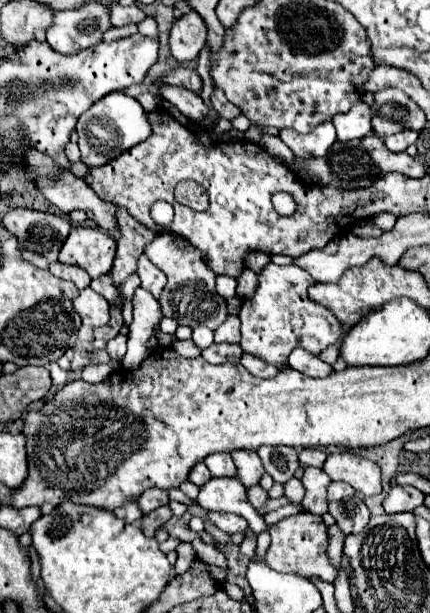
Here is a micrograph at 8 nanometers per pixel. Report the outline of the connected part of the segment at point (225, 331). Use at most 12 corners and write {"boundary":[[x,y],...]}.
{"boundary":[[239,318],[227,320],[215,330],[215,342],[239,342]]}

